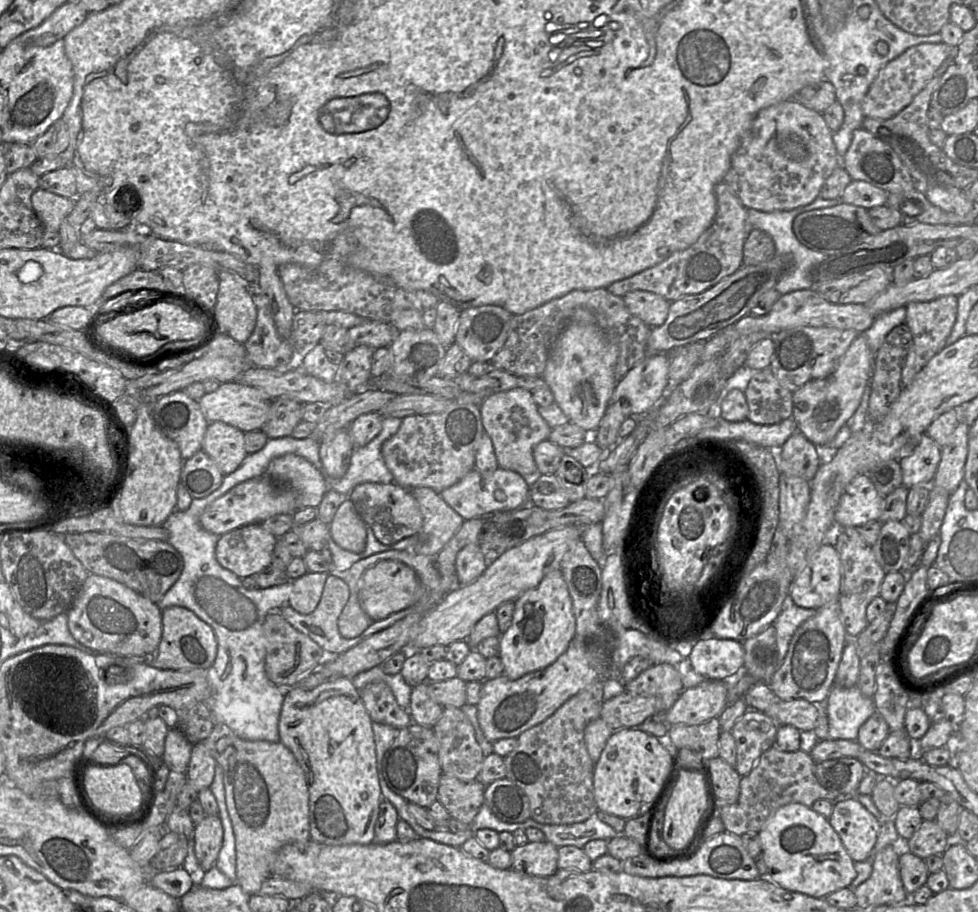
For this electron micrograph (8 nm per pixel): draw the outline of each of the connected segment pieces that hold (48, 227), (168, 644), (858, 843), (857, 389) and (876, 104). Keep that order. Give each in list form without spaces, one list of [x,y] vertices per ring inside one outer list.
[[[38,188],[31,196],[32,207],[45,231],[59,231],[62,221],[72,211],[75,198],[66,198]]]
[[[181,606],[165,608],[162,610],[162,626],[162,638],[155,651],[140,656],[119,655],[119,657],[124,657],[127,667],[134,664],[146,664],[165,670],[208,670],[212,666],[218,649],[215,631],[193,611]]]
[[[856,797],[841,798],[834,803],[830,825],[839,835],[847,853],[855,862],[867,860],[876,844],[881,822]]]
[[[858,335],[828,377],[807,382],[793,393],[792,418],[797,430],[818,448],[825,448],[859,407],[875,368],[875,355],[863,335]]]
[[[944,42],[921,43],[908,48],[884,65],[862,101],[864,116],[889,119],[897,115],[934,77],[937,69],[952,52],[952,47]]]

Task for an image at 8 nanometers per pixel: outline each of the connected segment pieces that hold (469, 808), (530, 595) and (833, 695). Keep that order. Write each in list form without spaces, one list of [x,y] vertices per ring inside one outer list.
[[[442,773],[437,801],[443,805],[453,819],[470,826],[485,802],[485,788],[486,785],[478,779],[465,782]]]
[[[560,569],[547,573],[539,584],[526,590],[515,600],[509,628],[500,638],[504,673],[516,680],[527,673],[541,670],[554,663],[568,648],[575,636],[576,621],[568,586]]]
[[[833,684],[826,698],[827,740],[857,740],[860,727],[876,709],[873,698],[863,695],[857,685],[845,688]]]

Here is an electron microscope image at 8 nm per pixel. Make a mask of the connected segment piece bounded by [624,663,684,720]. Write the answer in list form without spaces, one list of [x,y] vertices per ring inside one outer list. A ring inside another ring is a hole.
[[[668,663],[652,665],[635,679],[624,684],[625,691],[631,694],[657,697],[656,715],[652,717],[663,720],[664,715],[684,690],[679,672]]]

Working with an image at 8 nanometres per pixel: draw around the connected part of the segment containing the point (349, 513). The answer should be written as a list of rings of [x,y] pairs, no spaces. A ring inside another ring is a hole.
[[[346,497],[329,524],[329,533],[331,539],[341,548],[361,553],[366,547],[366,527],[352,501]]]

